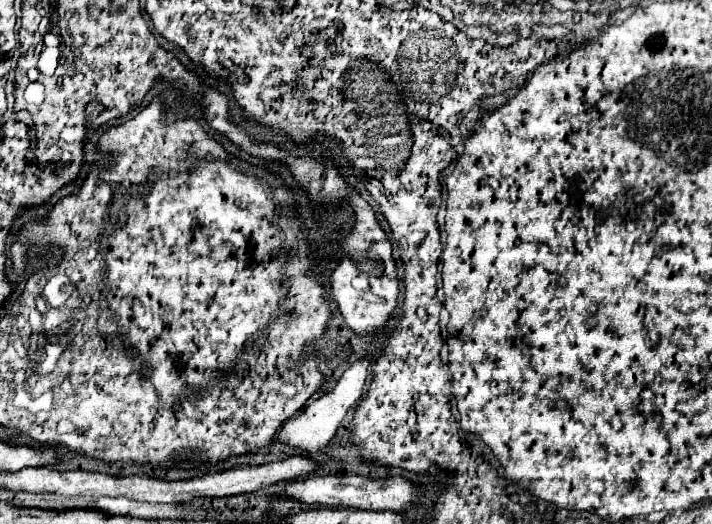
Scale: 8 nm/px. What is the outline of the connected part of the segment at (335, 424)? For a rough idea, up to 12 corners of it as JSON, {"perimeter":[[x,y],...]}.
{"perimeter":[[371,356],[289,418],[277,440],[317,452],[361,398]]}

